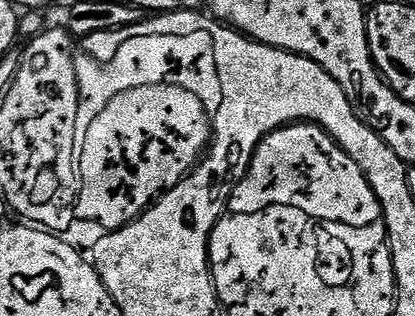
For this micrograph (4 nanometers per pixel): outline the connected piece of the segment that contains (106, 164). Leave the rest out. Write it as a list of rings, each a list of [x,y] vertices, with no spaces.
[[[153,82],[129,88],[104,103],[107,112],[95,122],[87,140],[83,161],[84,177],[80,180],[74,217],[79,221],[104,226],[104,231],[120,230],[139,217],[165,192],[168,183],[181,180],[188,163],[195,158],[201,138],[207,135],[201,102],[179,90],[170,90],[165,84]]]

